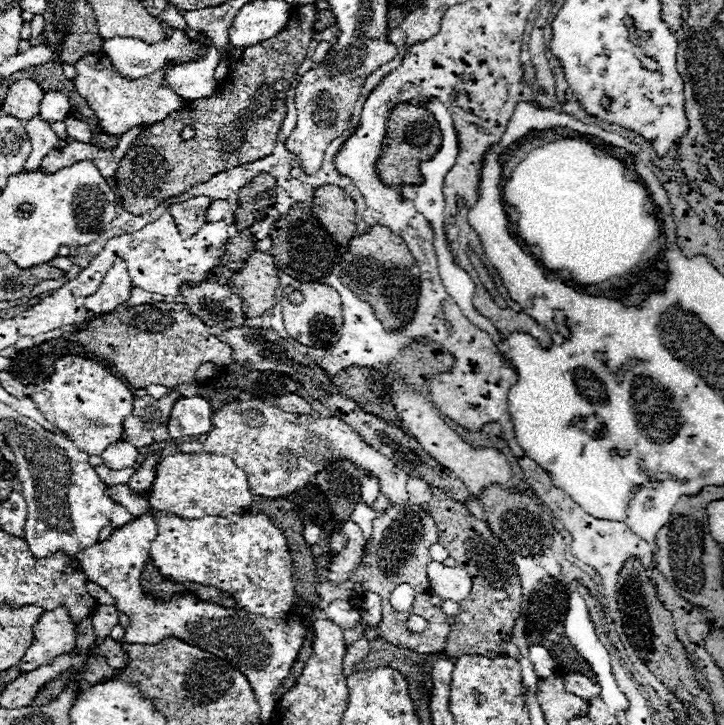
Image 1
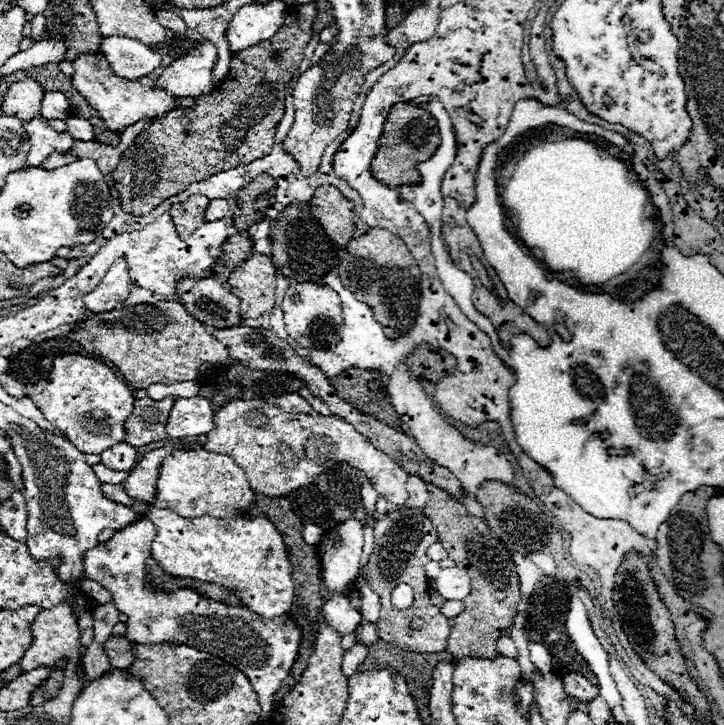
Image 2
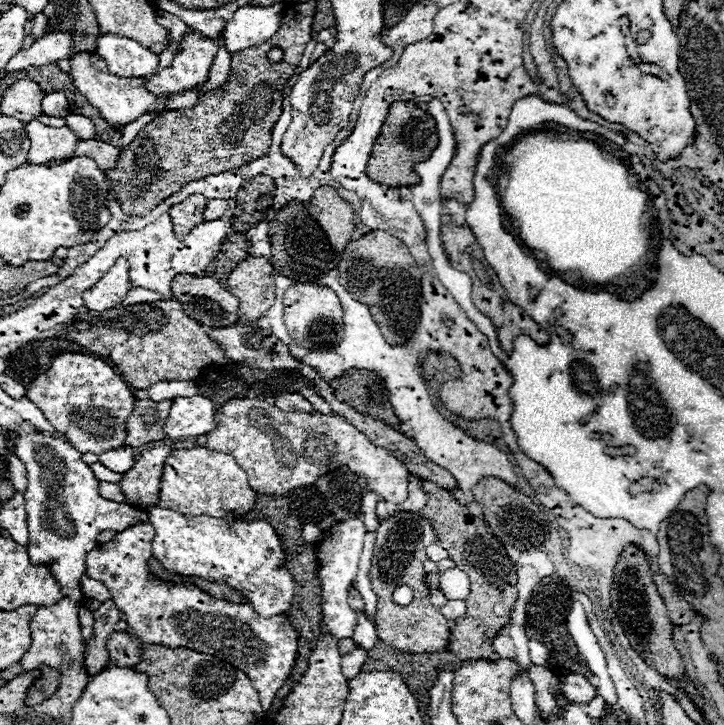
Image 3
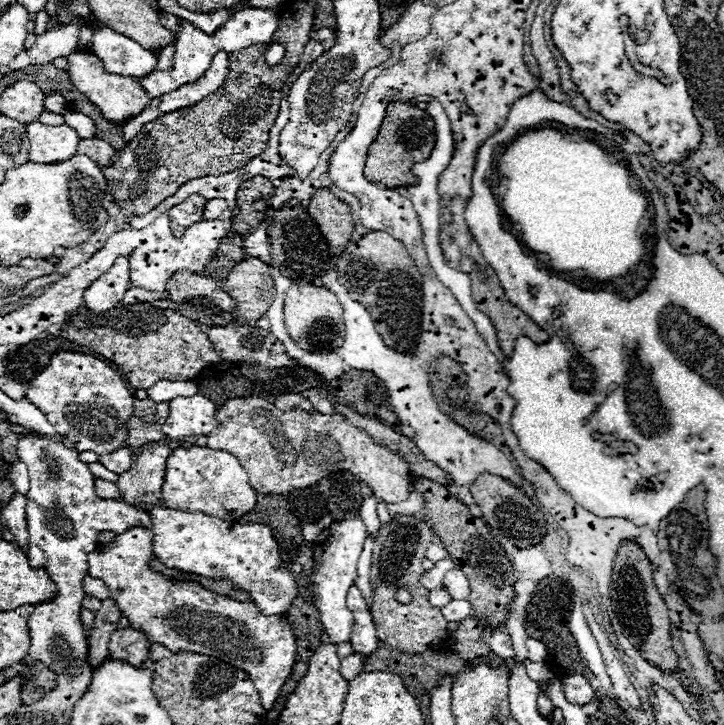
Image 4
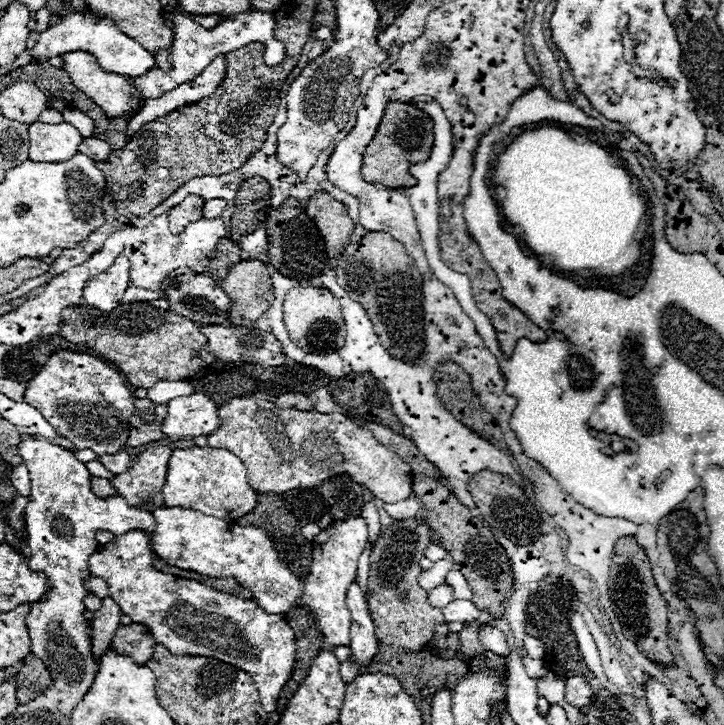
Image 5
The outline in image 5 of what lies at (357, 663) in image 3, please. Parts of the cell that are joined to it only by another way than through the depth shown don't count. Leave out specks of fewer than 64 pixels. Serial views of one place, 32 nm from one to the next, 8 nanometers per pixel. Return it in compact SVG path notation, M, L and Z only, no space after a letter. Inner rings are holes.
M350 660L340 664L340 678L342 678L346 684L348 684L348 682L352 682L356 676L358 676L358 668L356 668Z

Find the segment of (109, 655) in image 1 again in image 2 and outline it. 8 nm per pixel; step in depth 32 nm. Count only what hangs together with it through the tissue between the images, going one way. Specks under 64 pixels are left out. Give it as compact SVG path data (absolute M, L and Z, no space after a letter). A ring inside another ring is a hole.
M110 636L108 642L104 642L104 650L110 658L110 664L116 668L128 668L136 658L134 658L134 644L126 636Z

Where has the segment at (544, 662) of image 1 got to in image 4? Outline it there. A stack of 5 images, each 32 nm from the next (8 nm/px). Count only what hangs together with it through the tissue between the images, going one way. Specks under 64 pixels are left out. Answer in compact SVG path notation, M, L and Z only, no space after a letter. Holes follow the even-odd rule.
M528 638L526 640L526 648L528 648L528 658L530 660L536 660L536 662L544 662L546 660L546 648L544 648L544 644L540 642L540 640L536 640L536 638Z

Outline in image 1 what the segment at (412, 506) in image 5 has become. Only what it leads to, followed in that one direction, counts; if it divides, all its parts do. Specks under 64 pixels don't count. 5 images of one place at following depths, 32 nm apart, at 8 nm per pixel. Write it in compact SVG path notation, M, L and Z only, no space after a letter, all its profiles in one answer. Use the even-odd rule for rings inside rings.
M410 478L408 480L408 504L416 504L416 506L424 506L430 500L430 486L418 478Z

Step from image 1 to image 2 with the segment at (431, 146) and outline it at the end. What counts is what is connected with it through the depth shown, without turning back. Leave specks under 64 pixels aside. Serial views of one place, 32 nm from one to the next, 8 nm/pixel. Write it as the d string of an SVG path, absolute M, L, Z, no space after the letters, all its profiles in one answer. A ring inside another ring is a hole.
M400 102L394 104L386 122L384 122L384 134L380 138L376 156L370 162L372 176L386 184L386 186L404 186L404 184L418 184L420 174L416 172L416 164L428 160L440 144L440 134L436 128L436 120L426 110L410 104Z

